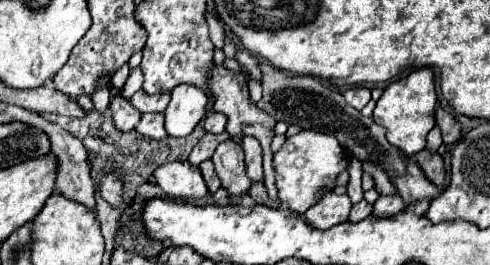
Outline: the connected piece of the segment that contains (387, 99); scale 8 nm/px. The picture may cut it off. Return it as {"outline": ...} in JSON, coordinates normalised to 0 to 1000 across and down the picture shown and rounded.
{"outline":[[[857,257],[833,279],[829,294],[804,302],[767,385],[763,460],[784,475],[788,528],[800,551],[824,566],[829,589],[845,589],[869,551],[869,506],[886,483],[886,400],[890,400],[890,340],[886,340],[886,272],[878,257]]]}

